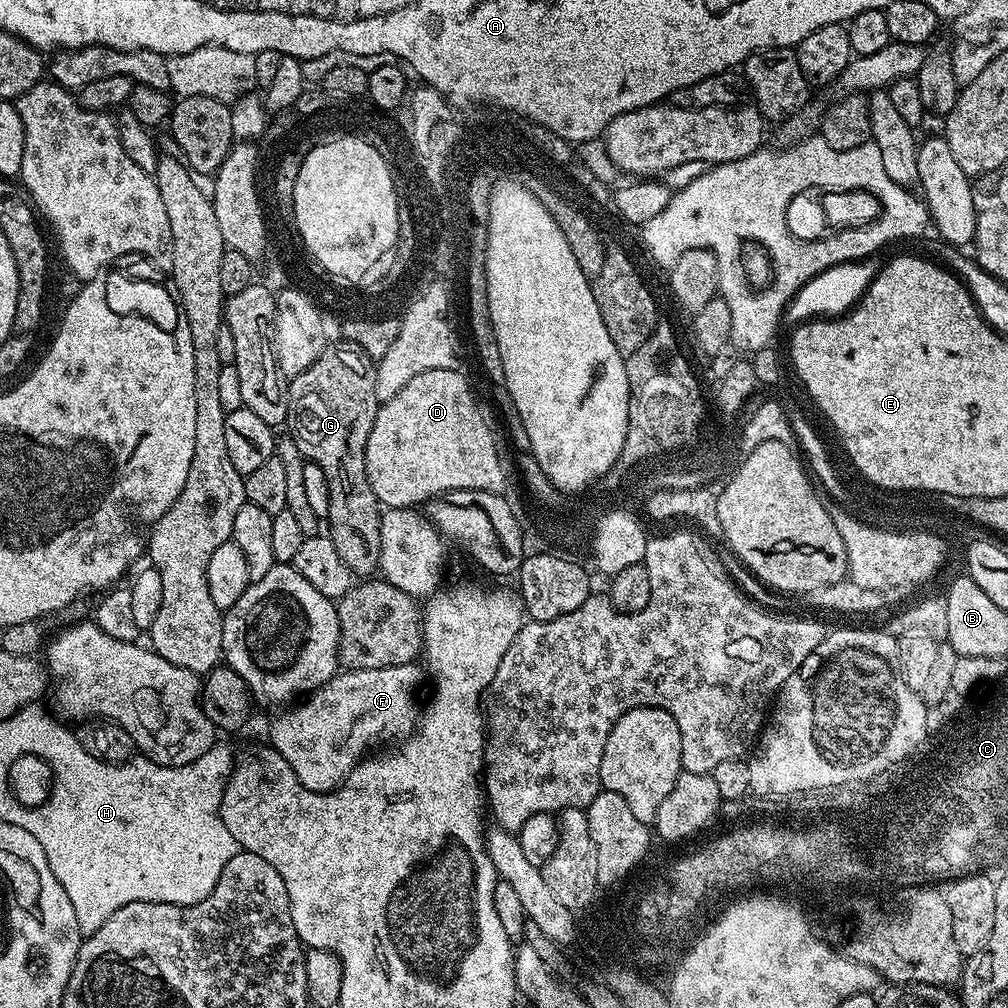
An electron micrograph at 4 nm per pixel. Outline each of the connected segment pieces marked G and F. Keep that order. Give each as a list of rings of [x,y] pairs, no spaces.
[[[328,346],[323,354],[302,374],[291,377],[286,384],[288,401],[287,427],[296,441],[301,456],[310,458],[322,468],[329,484],[329,512],[326,517],[326,534],[334,542],[342,562],[350,566],[353,577],[368,578],[380,567],[380,513],[382,505],[377,500],[366,474],[366,442],[374,426],[378,401],[375,396],[375,371],[373,365],[355,347]]]
[[[416,662],[403,663],[402,666],[339,671],[332,676],[330,682],[281,711],[283,713],[270,726],[269,743],[290,764],[300,784],[306,786],[308,792],[330,792],[343,783],[345,777],[359,764],[360,756],[370,750],[368,748],[371,744],[392,737],[402,740],[412,734],[420,712],[419,705],[416,706],[416,692],[422,678],[424,679],[423,667]]]

